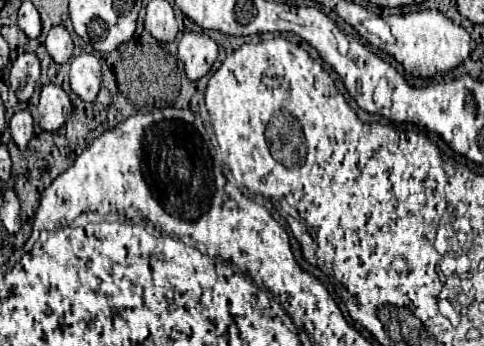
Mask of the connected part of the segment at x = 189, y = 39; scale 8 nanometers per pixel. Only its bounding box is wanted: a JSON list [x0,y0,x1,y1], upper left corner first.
[178,32,216,82]

